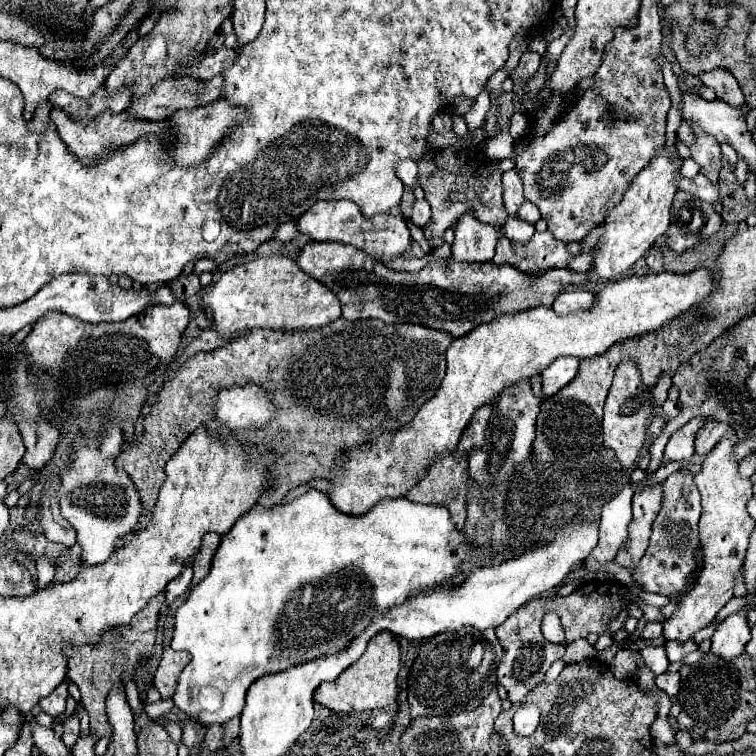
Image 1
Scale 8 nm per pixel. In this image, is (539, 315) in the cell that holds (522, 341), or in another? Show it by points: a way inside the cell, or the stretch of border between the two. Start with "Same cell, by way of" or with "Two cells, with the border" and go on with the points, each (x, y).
Same cell, by way of (545, 323)

